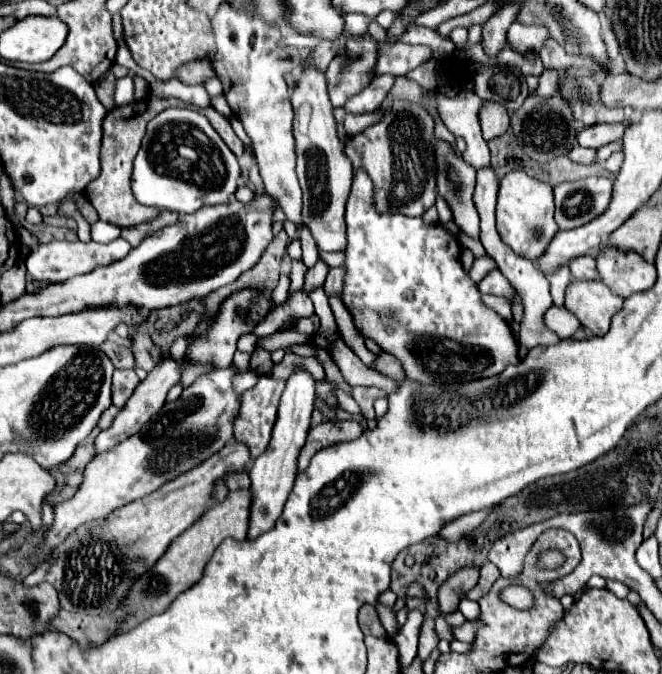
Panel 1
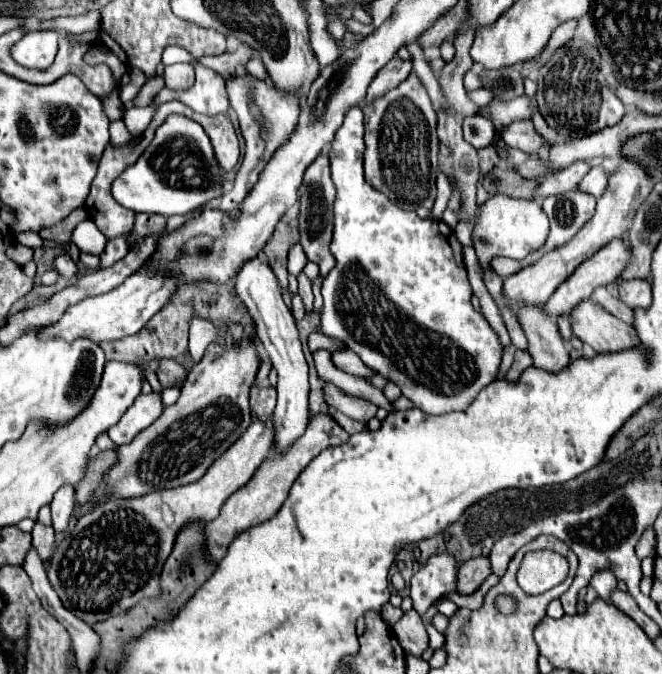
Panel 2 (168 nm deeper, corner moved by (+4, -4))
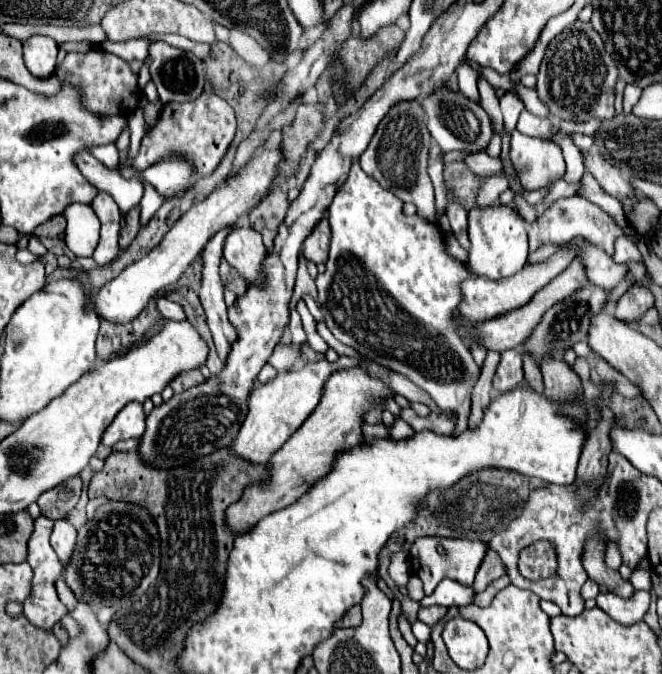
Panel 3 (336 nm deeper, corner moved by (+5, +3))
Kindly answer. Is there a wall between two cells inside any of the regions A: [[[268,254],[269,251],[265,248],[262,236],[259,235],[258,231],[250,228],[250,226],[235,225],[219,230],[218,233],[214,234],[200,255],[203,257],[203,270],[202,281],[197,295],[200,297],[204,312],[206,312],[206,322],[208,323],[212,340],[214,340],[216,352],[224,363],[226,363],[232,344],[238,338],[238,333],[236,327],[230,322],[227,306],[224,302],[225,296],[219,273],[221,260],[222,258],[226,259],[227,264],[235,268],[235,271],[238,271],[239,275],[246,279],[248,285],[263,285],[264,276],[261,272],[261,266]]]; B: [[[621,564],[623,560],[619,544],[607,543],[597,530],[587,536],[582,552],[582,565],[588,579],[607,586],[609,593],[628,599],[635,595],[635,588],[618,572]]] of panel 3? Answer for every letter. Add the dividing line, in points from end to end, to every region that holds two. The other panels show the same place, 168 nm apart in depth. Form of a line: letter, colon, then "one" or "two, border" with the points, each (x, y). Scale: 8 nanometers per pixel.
A: two, border (231, 227), (223, 241), (223, 257)
B: two, border (607, 543), (604, 561), (610, 567), (617, 569)

